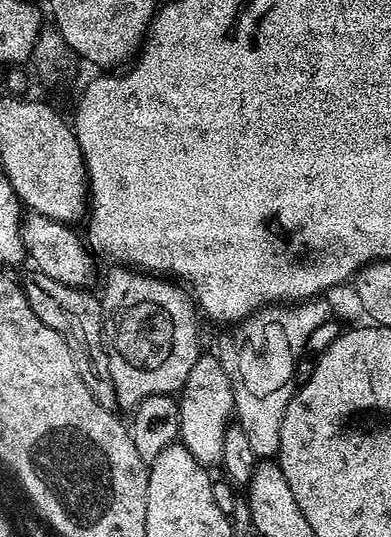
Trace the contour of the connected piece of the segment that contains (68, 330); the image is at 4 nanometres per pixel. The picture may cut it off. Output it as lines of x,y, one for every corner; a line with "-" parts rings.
33,270
28,280
23,280
24,296
30,301
30,309
38,313
38,317
54,333
58,333
70,345
70,357
74,357
74,366
78,369
78,377
90,389
90,397
98,401
98,405
112,409
116,407
116,390
114,381
110,381
110,361
104,348
104,310
99,298
91,290
82,287
62,285
62,281
54,281
54,277
46,277
41,271

